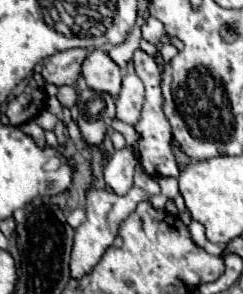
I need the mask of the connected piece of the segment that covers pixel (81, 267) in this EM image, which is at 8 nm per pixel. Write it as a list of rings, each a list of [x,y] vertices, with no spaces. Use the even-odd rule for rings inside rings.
[[[136,164],[136,174],[134,174],[134,184],[130,188],[130,192],[126,196],[118,196],[118,194],[110,194],[108,190],[90,190],[86,194],[86,212],[88,212],[88,220],[76,230],[74,236],[74,248],[72,248],[72,260],[70,260],[70,272],[74,278],[82,278],[86,276],[100,260],[100,256],[104,254],[104,250],[114,242],[118,230],[120,230],[120,222],[124,222],[136,208],[136,204],[140,200],[148,200],[150,196],[154,196],[156,192],[160,192],[158,180],[154,176],[148,176],[144,172],[144,168],[140,164]]]

